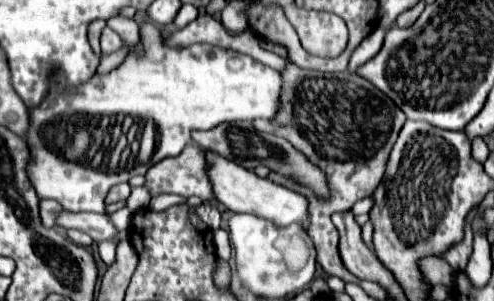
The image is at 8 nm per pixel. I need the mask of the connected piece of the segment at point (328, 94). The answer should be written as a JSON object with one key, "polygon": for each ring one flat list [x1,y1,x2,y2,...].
{"polygon":[[289,64,289,68,285,68,281,72,281,76,283,76,283,96,281,96,283,108,281,108,281,112,271,122,255,120,253,124,261,132,271,132,271,134,287,138,297,150,307,154,307,158,311,162,319,164,327,172,329,188,331,188,331,200,321,202,309,190,303,190,303,188,291,188,291,190,301,192,309,198,311,226,307,228,307,232,309,232,309,236,315,244,315,250,317,250,317,264,327,274,339,276,343,282,355,282,357,284,359,278,353,276,345,266,339,264,339,234,334,225,329,225,329,216,333,212,351,210,357,200,371,196,373,190,377,188,377,184,381,184,381,180,385,176,391,146,395,144,397,134,399,134,401,126,405,124,405,114,395,106,395,102,389,96,385,96,379,88,375,88,369,80,365,80,359,74,351,74,351,72,325,74,325,72,317,72,317,70,303,70,295,64]]}

